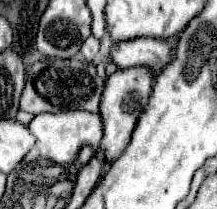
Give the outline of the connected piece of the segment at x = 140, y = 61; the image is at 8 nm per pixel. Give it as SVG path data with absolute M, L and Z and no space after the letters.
M135 38L113 46L111 56L119 68L145 66L157 74L173 60L173 46L157 38Z

